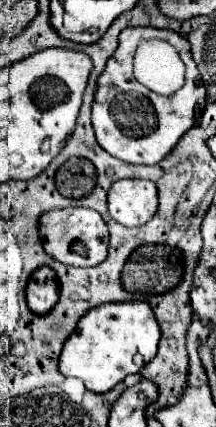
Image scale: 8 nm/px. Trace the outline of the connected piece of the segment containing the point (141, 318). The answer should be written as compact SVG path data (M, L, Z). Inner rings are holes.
M145 300L131 302L107 302L91 308L77 324L75 332L67 338L59 356L59 372L75 376L85 382L91 392L107 392L115 384L123 382L127 374L137 374L141 368L133 362L135 354L145 358L145 364L157 354L161 330L151 306Z

